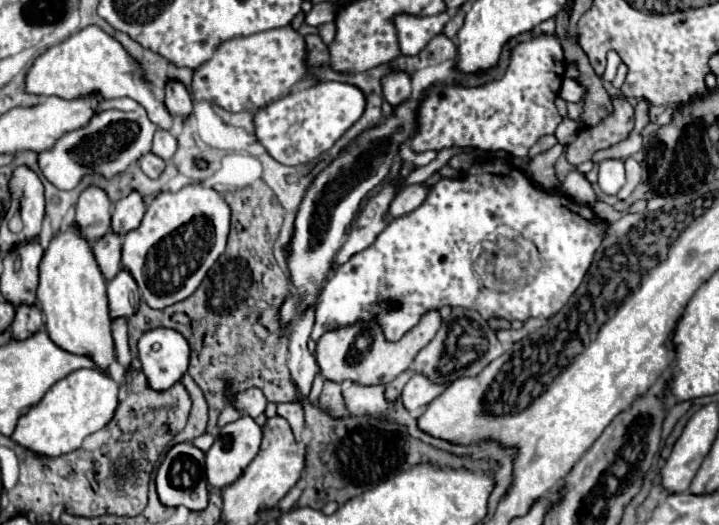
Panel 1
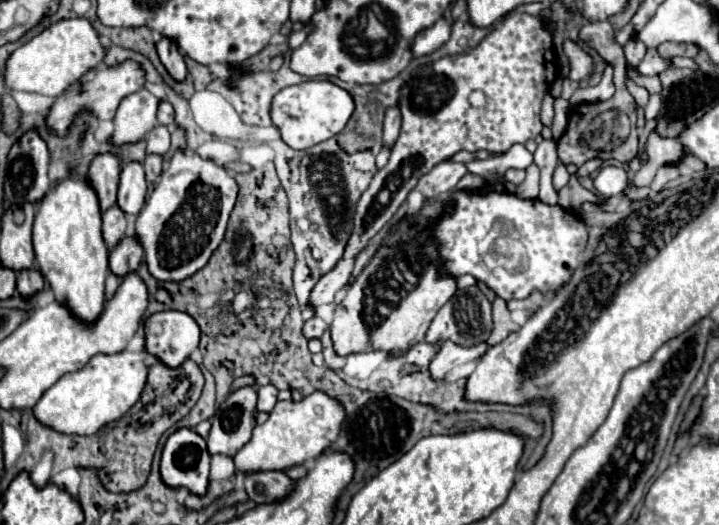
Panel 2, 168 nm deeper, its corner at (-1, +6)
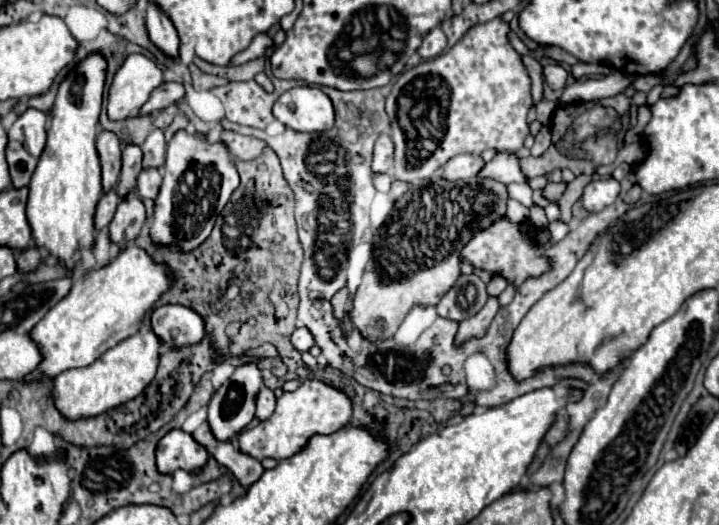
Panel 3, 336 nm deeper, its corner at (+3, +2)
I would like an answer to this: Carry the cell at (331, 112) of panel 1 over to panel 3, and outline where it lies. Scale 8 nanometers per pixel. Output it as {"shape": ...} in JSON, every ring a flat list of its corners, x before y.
{"shape":[[294,87,280,95,274,117,296,131,326,131,334,125,334,109,318,87]]}

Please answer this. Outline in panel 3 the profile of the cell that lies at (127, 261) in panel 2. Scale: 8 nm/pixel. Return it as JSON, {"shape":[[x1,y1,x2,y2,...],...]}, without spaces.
{"shape":[[130,191,128,195,120,197,114,219,110,221,110,227,108,227,110,229,110,239,116,241,120,245,120,249,124,249,140,233,140,229,144,225,144,219,146,219,144,203,142,203,142,199,138,197,136,191]]}

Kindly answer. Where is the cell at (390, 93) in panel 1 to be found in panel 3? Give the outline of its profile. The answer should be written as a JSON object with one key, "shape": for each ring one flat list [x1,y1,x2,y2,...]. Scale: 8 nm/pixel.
{"shape":[[382,133,374,147,372,171,374,173,390,173,392,165,394,165,394,143,388,133]]}

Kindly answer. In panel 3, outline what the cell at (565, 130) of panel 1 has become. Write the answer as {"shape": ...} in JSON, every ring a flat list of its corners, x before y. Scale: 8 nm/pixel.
{"shape":[[542,99,538,105,536,105,536,119,542,123,542,125,550,125,552,121,552,115,558,107,558,101,548,101,548,99]]}

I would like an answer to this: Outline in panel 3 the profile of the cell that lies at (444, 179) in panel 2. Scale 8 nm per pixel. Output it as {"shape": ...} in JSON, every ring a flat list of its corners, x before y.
{"shape":[[472,153,458,155,444,165,444,179,446,181,464,181,464,179,476,177,484,165,486,165,486,161,480,155,472,155]]}

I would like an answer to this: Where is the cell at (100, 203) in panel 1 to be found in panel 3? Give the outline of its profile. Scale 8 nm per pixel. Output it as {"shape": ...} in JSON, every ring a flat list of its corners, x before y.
{"shape":[[100,127,96,145,102,163,102,187,112,189,118,181,120,167,122,167,122,141,116,137,116,133]]}

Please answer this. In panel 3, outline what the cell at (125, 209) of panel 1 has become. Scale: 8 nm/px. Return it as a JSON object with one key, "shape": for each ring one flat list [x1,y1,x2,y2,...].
{"shape":[[126,143,122,149,122,175,118,183,118,193,126,193,126,189,136,187,136,177,142,171,142,149,140,145]]}

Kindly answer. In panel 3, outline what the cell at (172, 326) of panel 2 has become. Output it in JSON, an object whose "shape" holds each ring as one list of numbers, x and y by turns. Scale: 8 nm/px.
{"shape":[[162,305,162,307,156,307,154,313,152,313,152,331,160,337,160,341,172,343,174,347,194,345,194,343,202,341,204,335,206,335,202,315,198,315,194,309,184,307,184,305]]}

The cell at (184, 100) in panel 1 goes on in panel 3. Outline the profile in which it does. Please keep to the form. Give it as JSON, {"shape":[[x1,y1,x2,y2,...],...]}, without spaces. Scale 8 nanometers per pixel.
{"shape":[[150,1,146,7,146,29,154,45,158,45,170,57,178,57,178,31,172,19,154,1]]}

